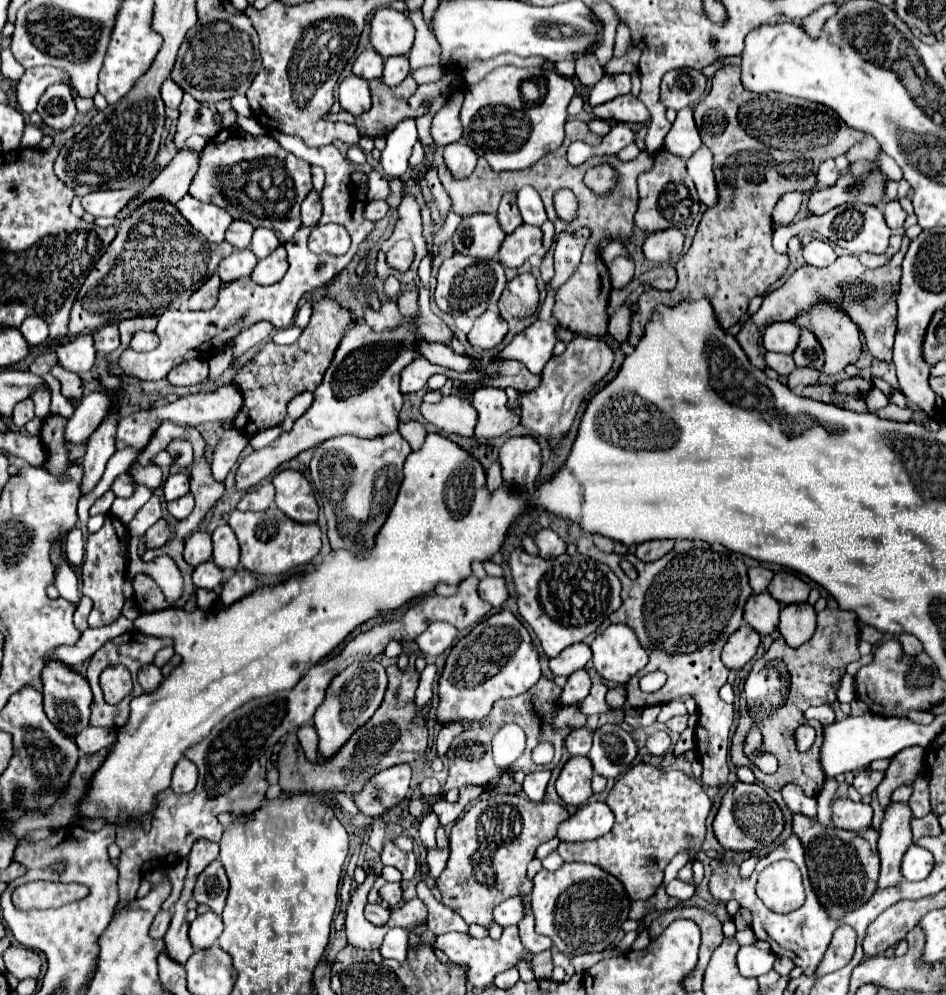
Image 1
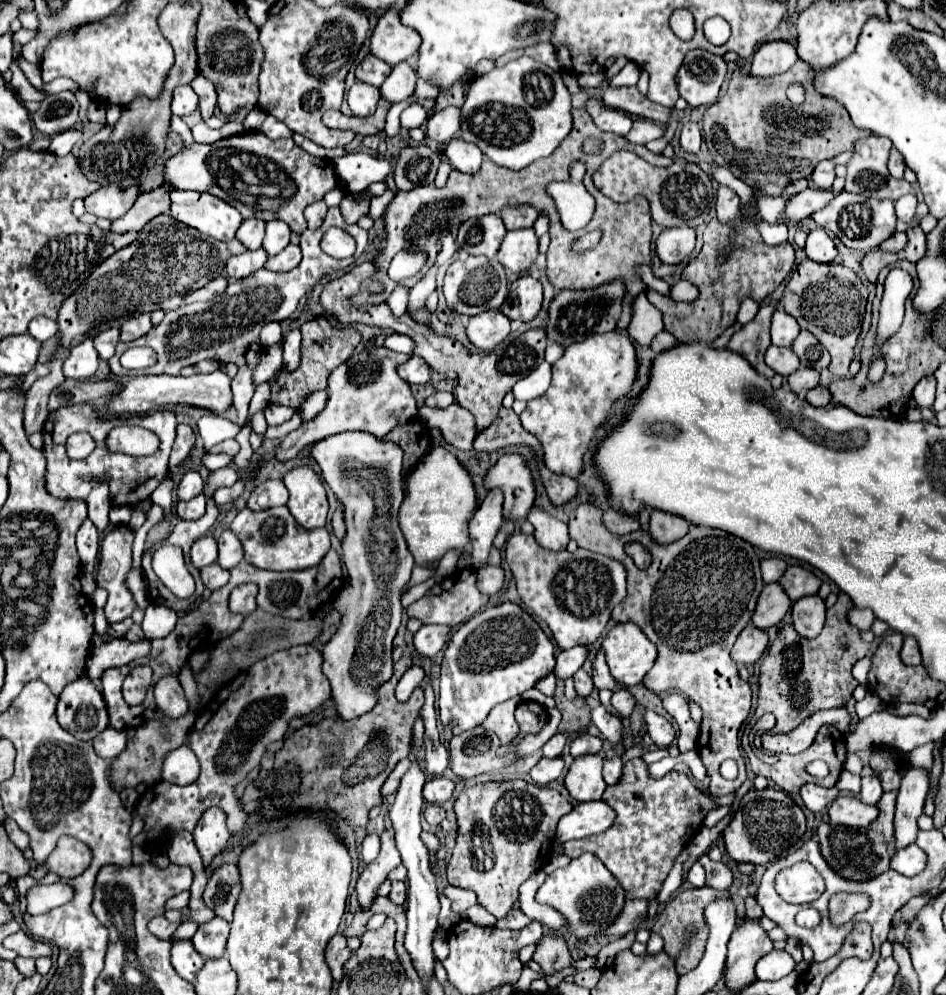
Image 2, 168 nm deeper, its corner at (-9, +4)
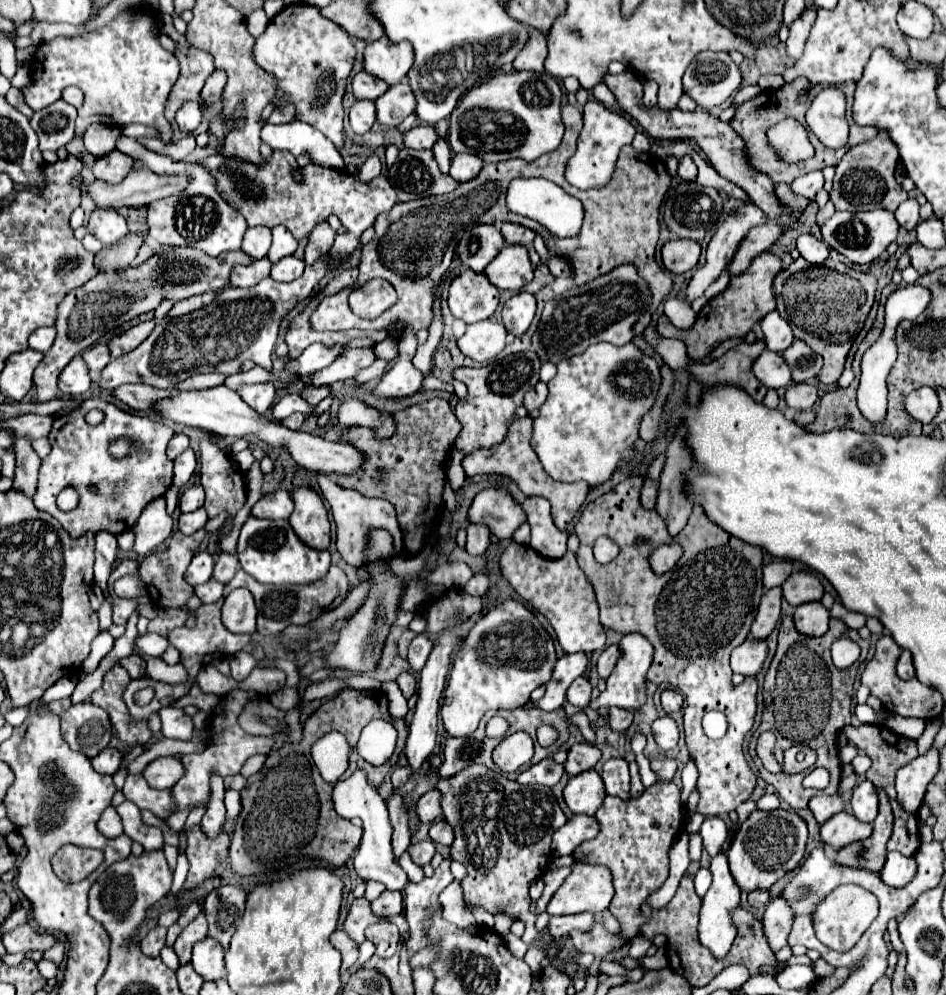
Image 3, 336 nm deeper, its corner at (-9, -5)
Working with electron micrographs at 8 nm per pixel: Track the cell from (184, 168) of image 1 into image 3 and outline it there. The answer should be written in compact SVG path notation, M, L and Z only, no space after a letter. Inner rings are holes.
M131 233L125 237L121 243L113 247L103 247L95 255L95 263L101 271L119 271L129 267L129 263L135 259L137 249L143 245L143 235L141 233Z

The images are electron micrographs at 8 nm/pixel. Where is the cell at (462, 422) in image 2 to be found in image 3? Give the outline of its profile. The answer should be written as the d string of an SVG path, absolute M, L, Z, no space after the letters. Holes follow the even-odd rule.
M453 449L451 455L449 455L449 461L447 461L447 477L449 477L453 489L459 489L465 483L465 479L467 479L467 475L465 475L465 471L461 467L463 457L465 455L459 449Z

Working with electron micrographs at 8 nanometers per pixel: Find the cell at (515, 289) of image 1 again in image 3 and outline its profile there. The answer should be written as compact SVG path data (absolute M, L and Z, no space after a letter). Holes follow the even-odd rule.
M531 293L513 295L503 305L503 325L507 333L521 337L535 317L535 297Z

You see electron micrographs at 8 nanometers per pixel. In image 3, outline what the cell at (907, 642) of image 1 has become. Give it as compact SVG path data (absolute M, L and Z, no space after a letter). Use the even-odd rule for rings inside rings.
M903 651L897 663L897 675L901 679L913 679L915 677L915 667L913 667L913 657L909 651Z

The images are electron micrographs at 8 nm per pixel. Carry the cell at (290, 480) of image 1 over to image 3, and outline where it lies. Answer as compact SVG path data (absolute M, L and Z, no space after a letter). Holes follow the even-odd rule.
M305 485L293 487L291 497L295 509L289 517L289 523L297 537L313 549L327 549L331 539L331 525L323 499L317 495L317 491Z

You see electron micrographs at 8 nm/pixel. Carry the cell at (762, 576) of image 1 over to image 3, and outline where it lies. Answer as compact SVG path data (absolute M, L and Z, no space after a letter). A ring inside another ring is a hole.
M773 561L773 563L763 567L763 585L767 589L779 587L779 585L783 585L787 581L791 571L793 571L793 567L791 567L789 561Z

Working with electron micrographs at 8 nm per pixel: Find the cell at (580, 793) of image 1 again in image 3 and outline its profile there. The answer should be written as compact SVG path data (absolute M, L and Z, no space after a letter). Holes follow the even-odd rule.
M595 769L583 771L577 777L569 777L569 783L565 785L565 803L573 813L585 813L595 815L595 811L601 807L605 799L605 787L603 779Z

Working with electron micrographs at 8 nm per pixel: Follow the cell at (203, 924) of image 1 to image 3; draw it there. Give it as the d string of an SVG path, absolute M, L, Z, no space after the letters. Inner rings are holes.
M205 937L193 947L193 967L205 979L223 979L225 977L225 963L223 963L223 947L217 939Z

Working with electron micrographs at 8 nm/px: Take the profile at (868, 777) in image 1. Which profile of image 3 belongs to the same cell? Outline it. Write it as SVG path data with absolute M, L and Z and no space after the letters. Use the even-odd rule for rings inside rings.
M863 781L861 785L857 785L853 789L853 799L851 799L851 811L857 819L871 823L877 817L877 789L873 787L873 783Z

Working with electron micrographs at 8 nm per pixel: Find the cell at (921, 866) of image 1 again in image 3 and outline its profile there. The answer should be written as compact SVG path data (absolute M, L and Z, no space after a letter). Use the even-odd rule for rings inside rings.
M893 851L887 855L887 863L885 863L883 871L879 873L879 877L889 887L905 887L907 883L913 881L915 873L917 873L915 857L905 857L905 855Z

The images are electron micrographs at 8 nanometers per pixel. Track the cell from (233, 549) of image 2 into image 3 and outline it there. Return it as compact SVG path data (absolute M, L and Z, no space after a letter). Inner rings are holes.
M221 551L217 557L215 557L215 571L213 571L213 579L217 579L219 583L229 583L235 575L239 567L239 561L235 555L231 553L225 553Z

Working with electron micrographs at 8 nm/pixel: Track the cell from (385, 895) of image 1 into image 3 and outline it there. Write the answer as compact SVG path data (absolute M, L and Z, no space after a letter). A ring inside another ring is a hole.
M383 891L379 899L371 903L373 913L381 917L391 917L399 915L403 911L403 893L401 891Z

